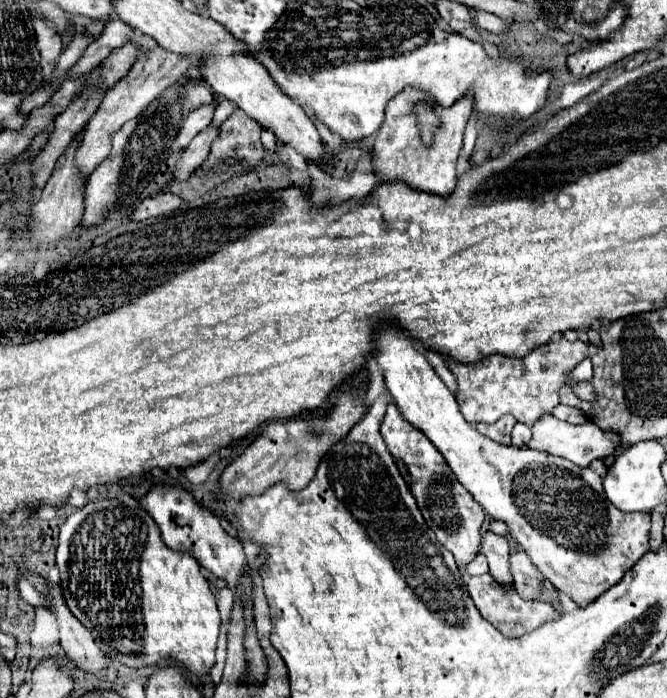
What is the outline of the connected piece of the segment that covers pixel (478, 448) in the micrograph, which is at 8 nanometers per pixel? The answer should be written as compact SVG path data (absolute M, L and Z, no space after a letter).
M378 323L374 329L374 359L384 371L386 387L394 397L400 413L440 449L446 463L454 471L456 479L472 493L472 497L484 507L484 511L492 519L500 519L508 523L512 537L524 547L532 563L540 569L540 573L562 593L566 593L574 603L588 605L592 599L600 597L606 589L616 585L624 573L650 549L648 545L648 529L650 529L650 513L626 513L616 509L604 495L602 479L606 475L606 467L602 461L592 461L588 467L578 467L564 457L552 457L544 451L534 451L528 447L512 447L500 445L476 431L472 423L468 423L454 395L448 391L444 381L430 367L426 357L418 353L414 339L408 331L400 329L396 323Z

